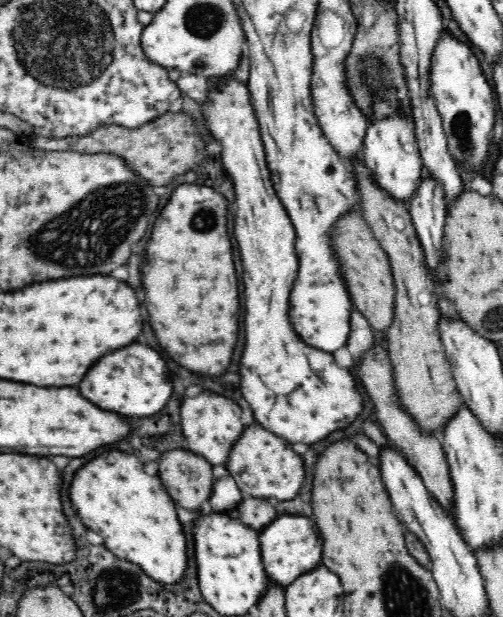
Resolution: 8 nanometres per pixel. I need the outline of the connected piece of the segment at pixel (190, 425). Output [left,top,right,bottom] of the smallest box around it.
[181,394,245,468]

